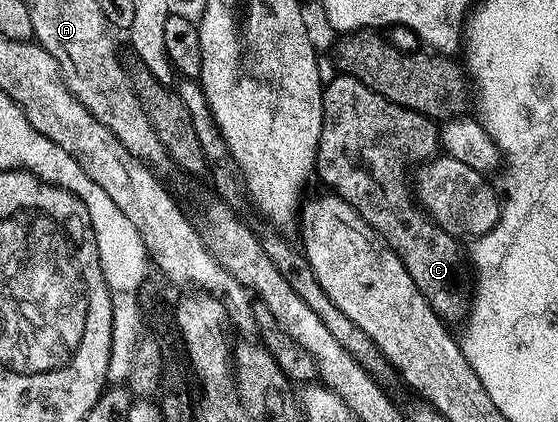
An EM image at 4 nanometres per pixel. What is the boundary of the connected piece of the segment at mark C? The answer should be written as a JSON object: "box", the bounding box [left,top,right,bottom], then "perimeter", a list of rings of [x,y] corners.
{"box":[316,74,475,326],"perimeter":[[[337,74],[333,81],[324,85],[322,94],[322,134],[317,147],[316,175],[341,199],[347,201],[357,213],[372,227],[389,249],[403,262],[411,282],[419,286],[419,294],[427,298],[431,310],[444,320],[446,325],[454,326],[468,321],[473,311],[475,276],[467,263],[467,252],[461,249],[462,241],[447,234],[435,223],[432,216],[415,199],[415,188],[409,185],[409,171],[429,164],[439,152],[439,128],[429,117],[415,110],[407,110],[363,86],[354,76]]]}

